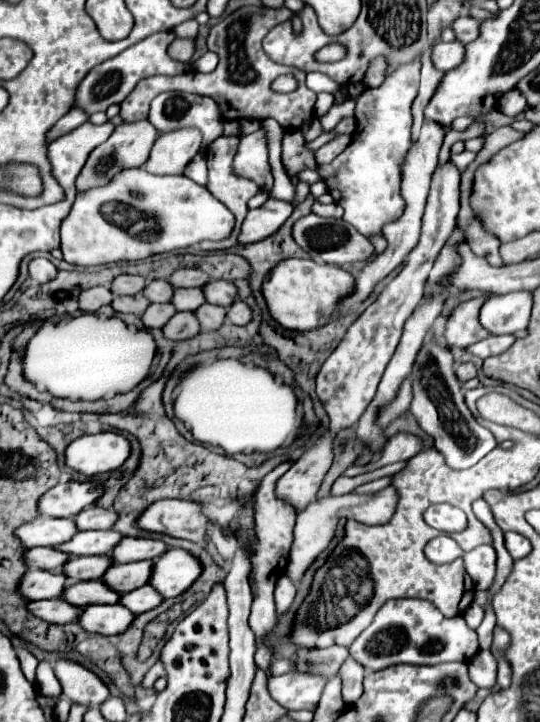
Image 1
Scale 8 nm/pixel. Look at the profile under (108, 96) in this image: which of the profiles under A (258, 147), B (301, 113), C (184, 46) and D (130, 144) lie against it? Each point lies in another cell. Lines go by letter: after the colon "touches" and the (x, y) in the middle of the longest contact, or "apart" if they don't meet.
A: apart
B: touches (151, 76)
C: touches (174, 57)
D: apart

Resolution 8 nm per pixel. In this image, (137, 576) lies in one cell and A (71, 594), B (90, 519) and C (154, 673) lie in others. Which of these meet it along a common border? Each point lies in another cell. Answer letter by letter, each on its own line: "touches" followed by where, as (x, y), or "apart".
A: touches (112, 587)
B: apart
C: apart

